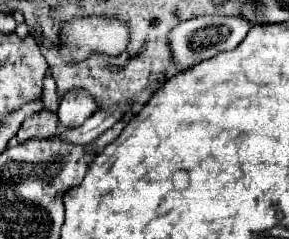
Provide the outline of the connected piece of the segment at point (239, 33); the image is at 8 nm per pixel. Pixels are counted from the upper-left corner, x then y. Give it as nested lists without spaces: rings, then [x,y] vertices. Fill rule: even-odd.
[[[199,16],[193,20],[185,20],[183,24],[179,24],[175,30],[171,30],[169,34],[169,46],[171,46],[171,54],[175,58],[177,70],[185,70],[195,66],[201,60],[207,60],[223,50],[233,50],[249,32],[251,24],[247,24],[247,18],[243,16]]]

